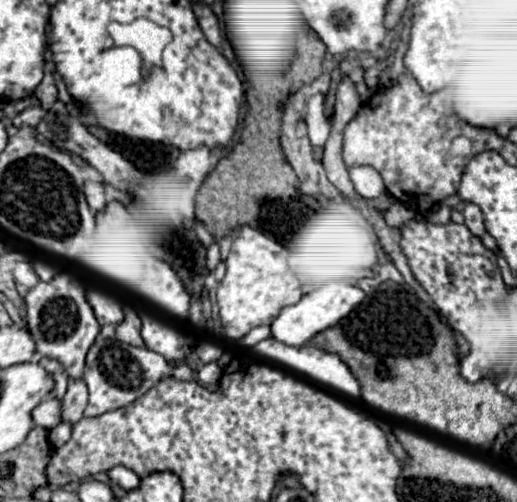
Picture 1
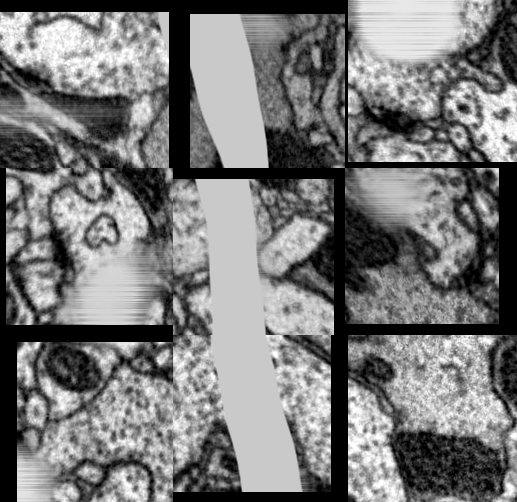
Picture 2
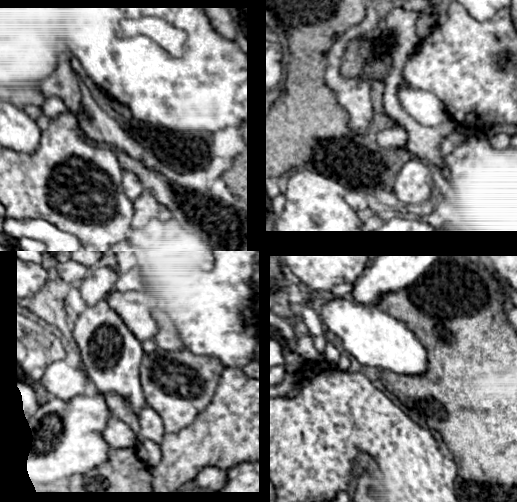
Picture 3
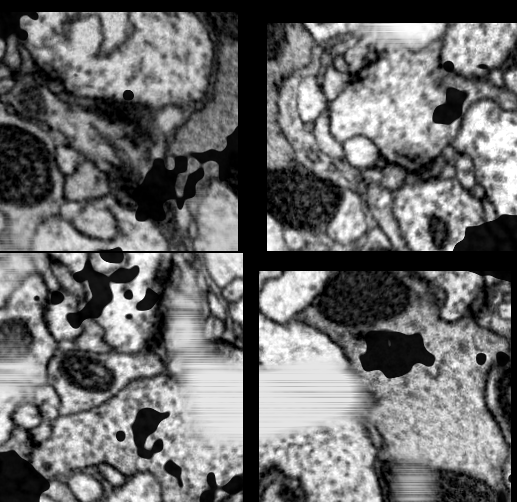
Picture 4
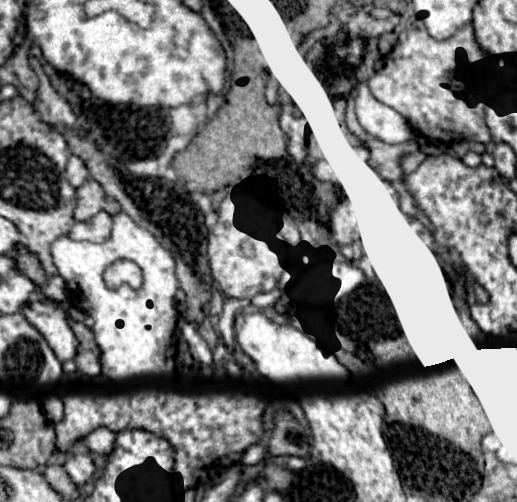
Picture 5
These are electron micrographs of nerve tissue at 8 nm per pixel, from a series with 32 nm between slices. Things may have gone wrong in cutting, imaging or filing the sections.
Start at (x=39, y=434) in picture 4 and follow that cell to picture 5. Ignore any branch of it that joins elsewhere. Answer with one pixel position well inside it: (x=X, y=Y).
(x=54, y=410)

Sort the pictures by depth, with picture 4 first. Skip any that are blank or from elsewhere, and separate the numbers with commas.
4, 1, 2, 3, 5

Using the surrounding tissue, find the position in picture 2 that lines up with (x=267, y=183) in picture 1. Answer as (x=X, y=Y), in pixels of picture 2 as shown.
(x=269, y=117)

